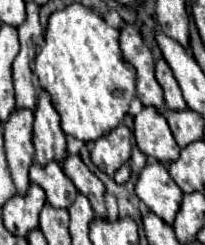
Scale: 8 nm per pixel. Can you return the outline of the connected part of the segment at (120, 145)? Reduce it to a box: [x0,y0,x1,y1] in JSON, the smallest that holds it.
[90,125,132,177]

